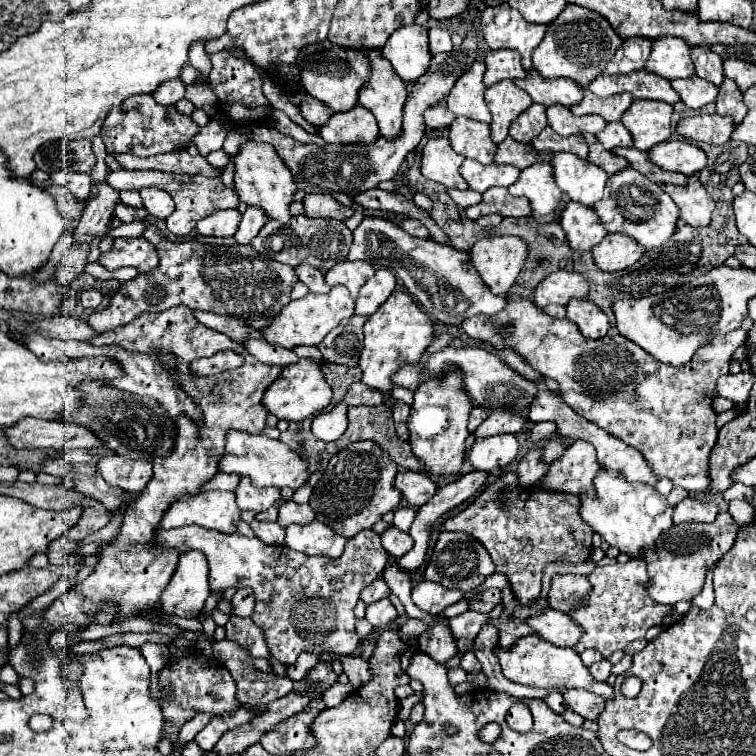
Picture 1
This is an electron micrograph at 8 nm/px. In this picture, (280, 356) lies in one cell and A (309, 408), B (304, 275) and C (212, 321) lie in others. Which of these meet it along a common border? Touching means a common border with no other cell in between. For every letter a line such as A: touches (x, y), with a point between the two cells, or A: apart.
A: touches (290, 364)
B: apart
C: touches (253, 337)

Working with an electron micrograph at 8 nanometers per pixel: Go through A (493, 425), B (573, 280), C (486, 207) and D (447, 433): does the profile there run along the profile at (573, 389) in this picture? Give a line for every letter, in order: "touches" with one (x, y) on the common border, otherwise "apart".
A: apart
B: touches (536, 304)
C: apart
D: apart

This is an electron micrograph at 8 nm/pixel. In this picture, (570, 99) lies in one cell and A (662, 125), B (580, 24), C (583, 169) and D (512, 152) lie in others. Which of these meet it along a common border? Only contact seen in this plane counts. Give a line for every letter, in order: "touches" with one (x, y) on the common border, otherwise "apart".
A: apart
B: touches (558, 78)
C: apart
D: apart

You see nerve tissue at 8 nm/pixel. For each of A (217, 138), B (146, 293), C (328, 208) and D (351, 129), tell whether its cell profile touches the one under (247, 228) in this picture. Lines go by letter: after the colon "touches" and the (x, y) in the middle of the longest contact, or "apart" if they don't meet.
A: apart
B: touches (241, 244)
C: apart
D: apart

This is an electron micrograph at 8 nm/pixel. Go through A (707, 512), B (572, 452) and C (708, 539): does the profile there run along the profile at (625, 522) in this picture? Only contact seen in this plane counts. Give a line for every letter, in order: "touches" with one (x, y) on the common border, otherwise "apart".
A: touches (672, 515)
B: touches (591, 485)
C: touches (656, 541)

